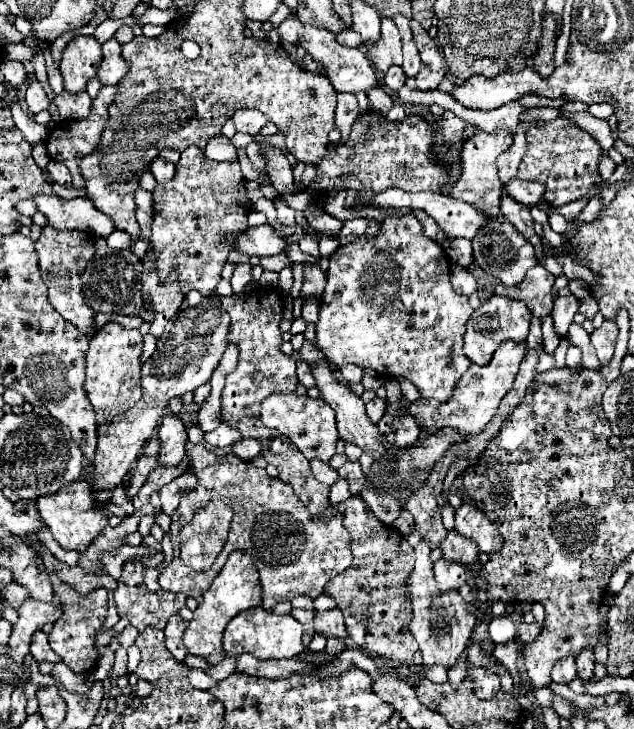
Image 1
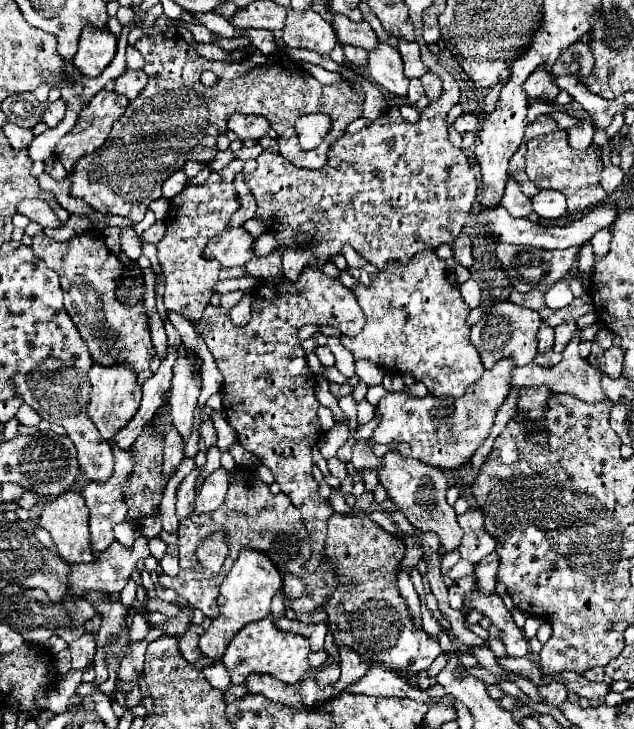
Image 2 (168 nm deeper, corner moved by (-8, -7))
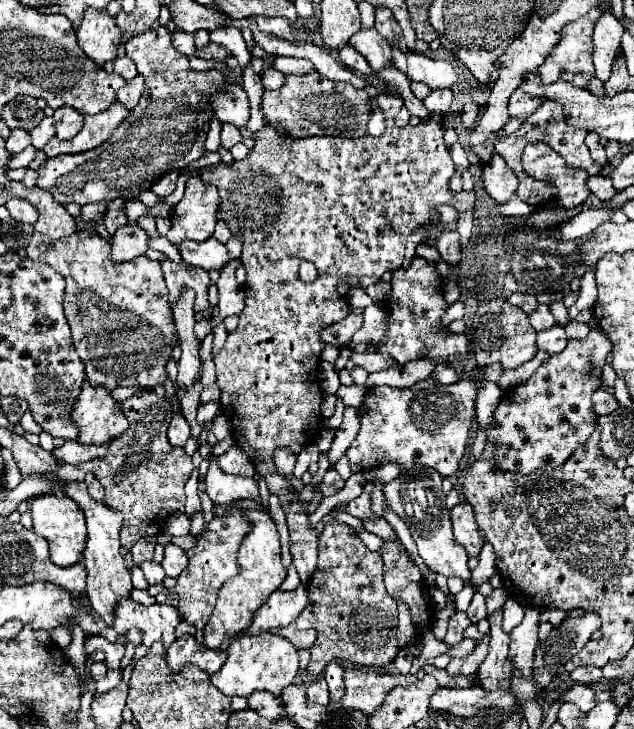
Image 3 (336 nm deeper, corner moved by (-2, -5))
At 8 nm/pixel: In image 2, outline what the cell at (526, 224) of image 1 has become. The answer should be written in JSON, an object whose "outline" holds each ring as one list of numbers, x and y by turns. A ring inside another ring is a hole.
{"outline":[[508,178,500,206,504,206,512,216,530,216,532,214,530,198,522,194,520,184,514,178]]}

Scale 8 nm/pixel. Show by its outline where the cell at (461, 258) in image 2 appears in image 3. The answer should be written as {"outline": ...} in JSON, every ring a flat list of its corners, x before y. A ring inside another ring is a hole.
{"outline":[[442,232,442,236,438,236,438,244,432,244,444,262,448,262,450,266,458,266,462,260,462,250,460,250,460,236,458,232]]}

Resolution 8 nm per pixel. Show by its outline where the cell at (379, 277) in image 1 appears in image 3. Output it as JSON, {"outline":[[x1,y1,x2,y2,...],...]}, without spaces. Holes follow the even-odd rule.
{"outline":[[414,256,408,268,398,268,392,272,390,286,392,286,392,292,386,302,386,310,388,310,386,338,382,342,372,342,370,346,376,352,390,354,398,364,418,360,422,358,420,356,422,350,426,350,426,356,424,356,426,360,452,366,460,376,464,372,464,366,470,360,468,336,448,332,442,326,442,316,448,310,448,302,444,300,444,294,442,294,442,282,440,282,436,262,428,262,420,256]]}

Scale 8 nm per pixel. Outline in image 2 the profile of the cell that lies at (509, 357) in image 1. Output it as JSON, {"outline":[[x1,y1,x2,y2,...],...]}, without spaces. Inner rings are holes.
{"outline":[[502,358,500,362,496,362,494,368,484,370,478,382,470,386,460,398,432,398,432,394,416,398,406,390,386,392,376,406,376,414,380,414,380,424,368,440,370,450,374,450,376,444,406,442,412,448,412,458,422,460,430,466,456,470,468,464,476,448,488,438,496,412,510,392,512,368,512,358]]}

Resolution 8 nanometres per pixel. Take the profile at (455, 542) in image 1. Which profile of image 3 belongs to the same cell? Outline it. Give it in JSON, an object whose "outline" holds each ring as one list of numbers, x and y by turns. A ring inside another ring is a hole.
{"outline":[[502,608,488,614,490,622,490,652,478,668,482,688,510,688,508,680,512,674,510,658,510,634,502,630]]}

